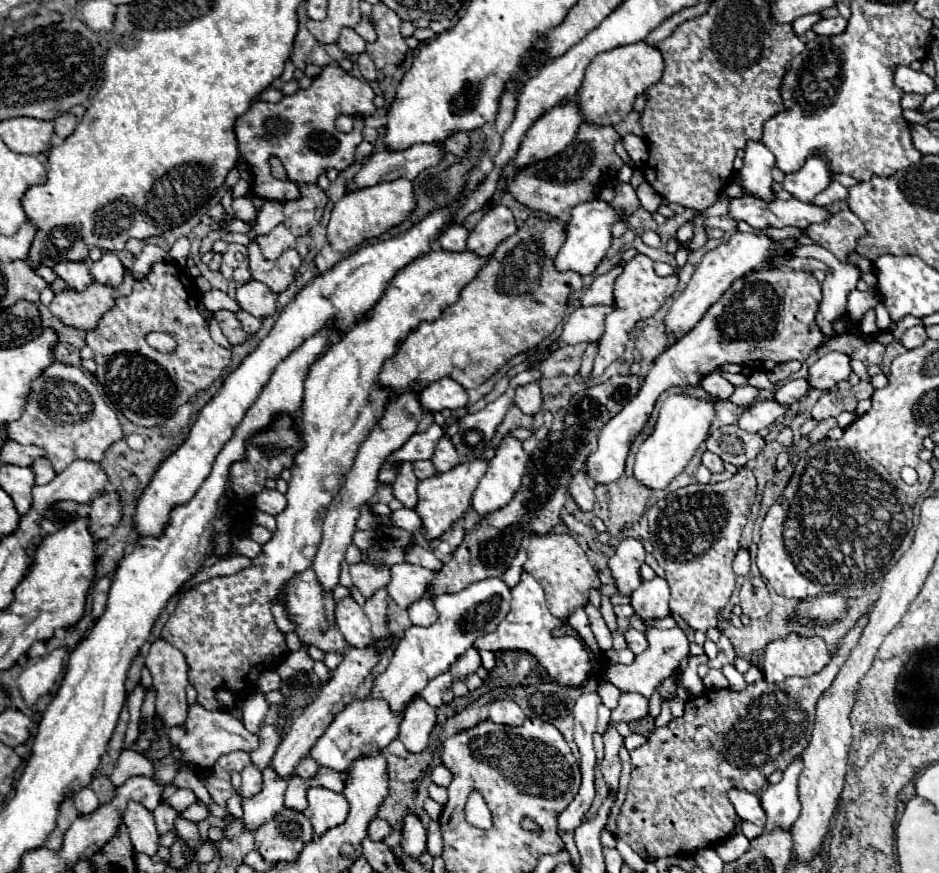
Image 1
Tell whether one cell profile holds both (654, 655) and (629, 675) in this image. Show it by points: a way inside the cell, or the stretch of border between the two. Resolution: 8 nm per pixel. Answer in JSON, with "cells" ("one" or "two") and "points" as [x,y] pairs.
{"cells":"one","points":[[641,671]]}

